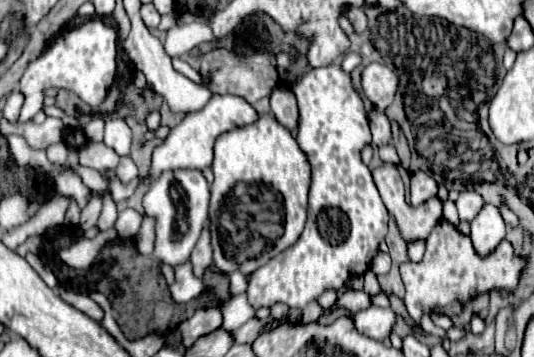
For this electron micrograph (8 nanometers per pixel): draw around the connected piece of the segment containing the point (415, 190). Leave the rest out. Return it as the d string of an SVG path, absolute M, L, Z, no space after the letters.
M417 170L411 176L410 180L410 204L412 206L420 205L431 196L437 196L438 186L437 182L427 176L423 170Z

